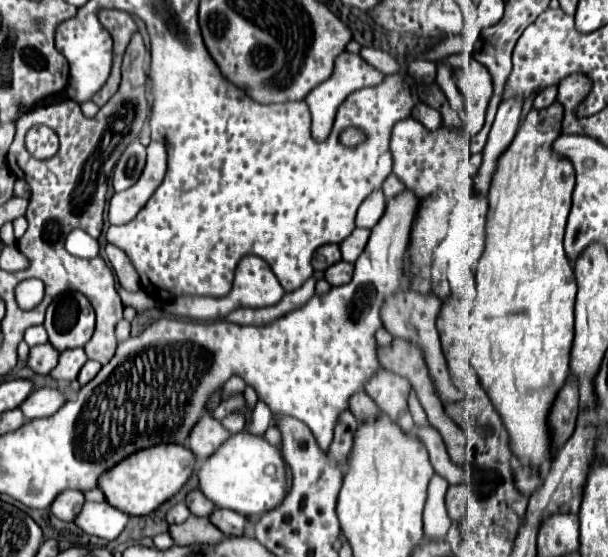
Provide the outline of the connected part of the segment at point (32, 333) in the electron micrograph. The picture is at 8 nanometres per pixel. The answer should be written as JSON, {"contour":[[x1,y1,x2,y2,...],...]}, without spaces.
{"contour":[[32,326,32,328,28,328,26,334,24,334,24,342,26,342,30,348,36,346,36,344,44,344,44,342,48,342,46,328,44,328,44,326]]}

